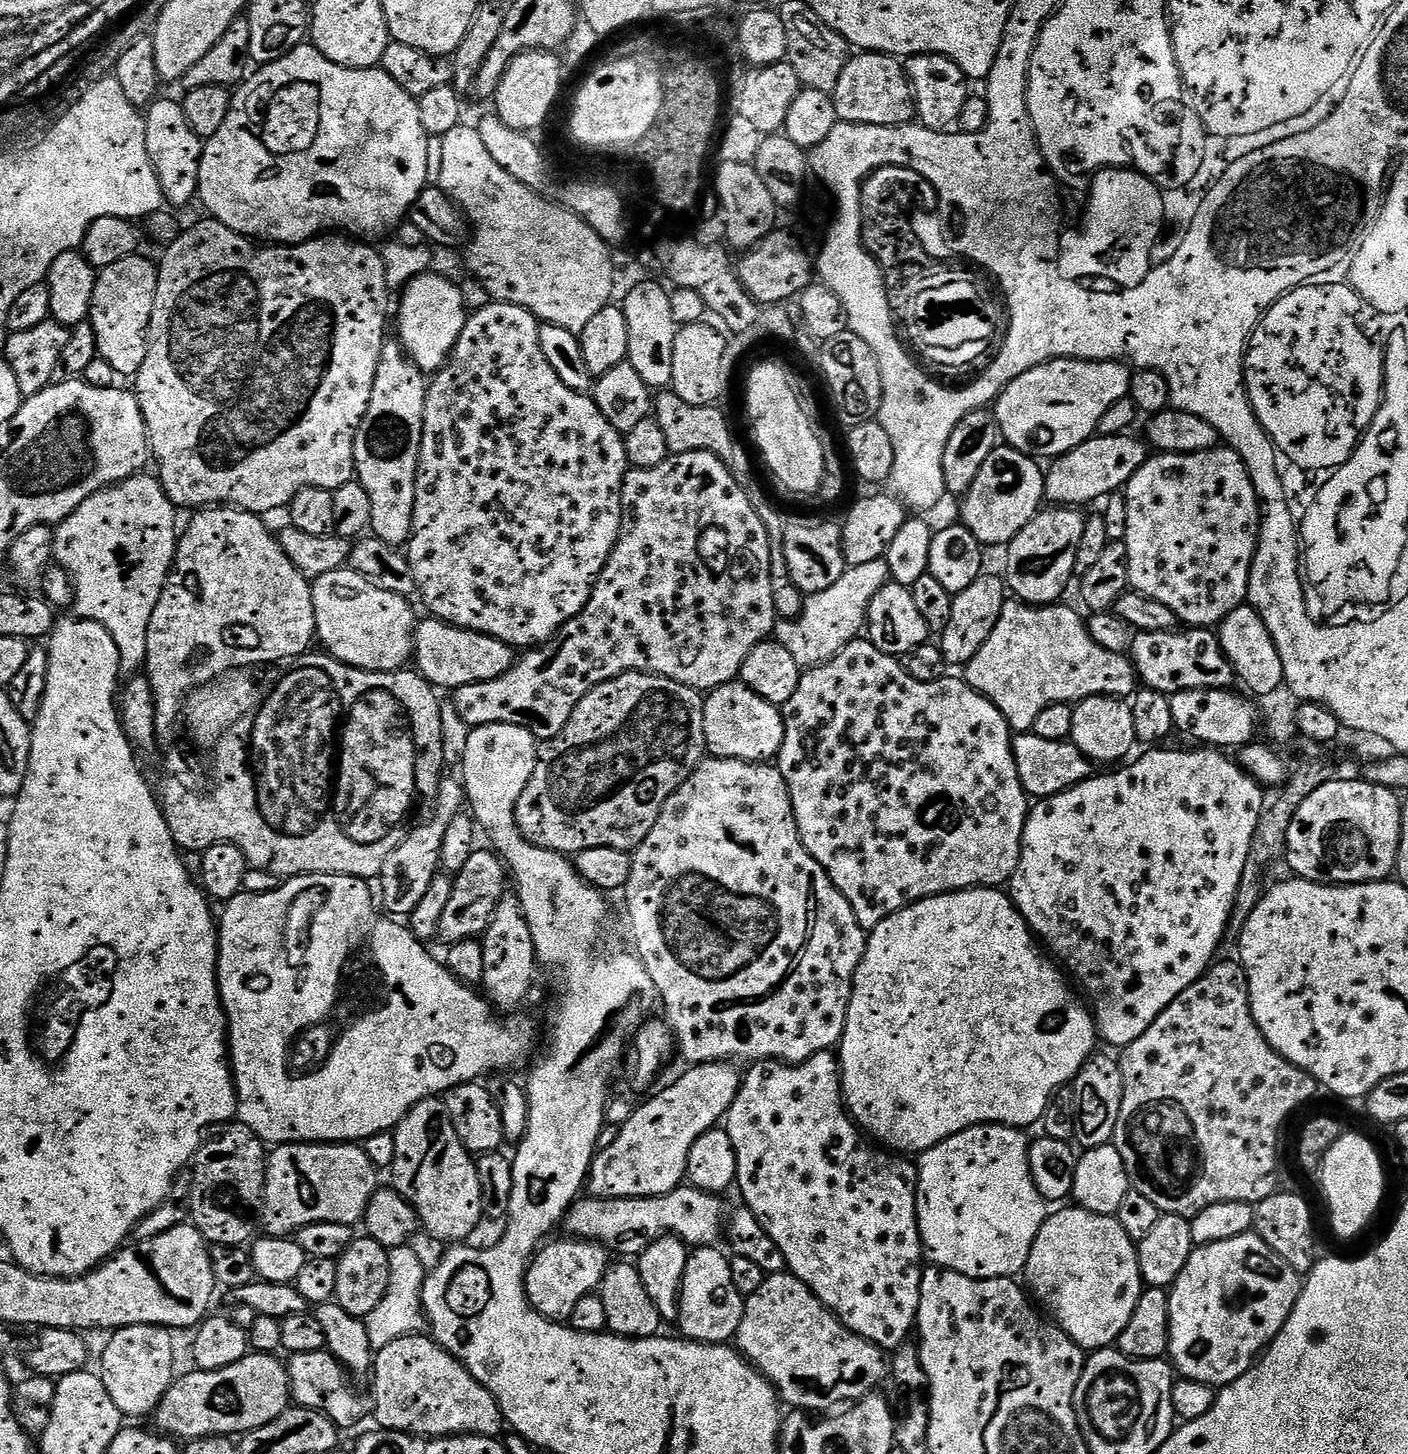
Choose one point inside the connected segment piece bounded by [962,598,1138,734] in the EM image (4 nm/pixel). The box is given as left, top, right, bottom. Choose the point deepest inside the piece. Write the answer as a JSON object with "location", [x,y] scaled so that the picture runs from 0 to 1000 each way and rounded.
{"location":[739,450]}

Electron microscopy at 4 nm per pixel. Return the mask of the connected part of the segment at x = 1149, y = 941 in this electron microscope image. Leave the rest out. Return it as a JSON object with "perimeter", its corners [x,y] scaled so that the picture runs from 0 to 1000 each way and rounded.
{"perimeter":[[[847,513],[844,517],[830,514],[819,514],[796,531],[790,531],[788,534],[776,533],[776,536],[770,536],[754,546],[742,547],[734,552],[730,565],[727,567],[724,592],[717,606],[719,621],[726,628],[734,642],[742,650],[744,649],[747,651],[746,657],[759,669],[761,668],[764,671],[765,675],[770,679],[769,684],[776,687],[774,693],[781,715],[783,717],[785,715],[790,718],[793,722],[800,721],[803,717],[805,717],[805,714],[811,714],[822,697],[825,697],[825,695],[828,695],[828,692],[831,692],[831,689],[834,689],[839,681],[844,680],[852,671],[855,671],[862,662],[861,657],[864,651],[867,651],[869,641],[872,639],[872,633],[875,630],[875,624],[879,615],[879,607],[882,607],[882,598],[885,596],[885,587],[888,587],[888,579],[891,576],[893,563],[899,555],[898,543],[876,521],[875,523],[872,521],[874,519],[860,513]]]}

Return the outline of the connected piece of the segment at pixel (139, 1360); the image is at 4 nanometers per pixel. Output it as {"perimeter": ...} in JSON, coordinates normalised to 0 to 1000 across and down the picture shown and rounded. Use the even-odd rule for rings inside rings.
{"perimeter":[[[96,911],[82,914],[79,919],[80,920],[72,930],[70,946],[87,975],[106,975],[110,972],[118,956],[125,948],[123,920],[124,918],[112,911]]]}

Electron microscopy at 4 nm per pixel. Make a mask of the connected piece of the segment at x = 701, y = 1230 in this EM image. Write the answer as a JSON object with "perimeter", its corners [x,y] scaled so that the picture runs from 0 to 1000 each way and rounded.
{"perimeter":[[[484,816],[476,821],[469,823],[445,823],[438,825],[425,825],[423,824],[412,824],[403,831],[403,836],[399,840],[404,851],[410,853],[420,853],[422,856],[428,856],[433,860],[441,861],[441,865],[452,865],[455,861],[462,858],[468,850],[475,849],[481,850],[489,857],[509,857],[511,856],[516,847],[516,833],[511,822],[499,820],[498,817]]]}

